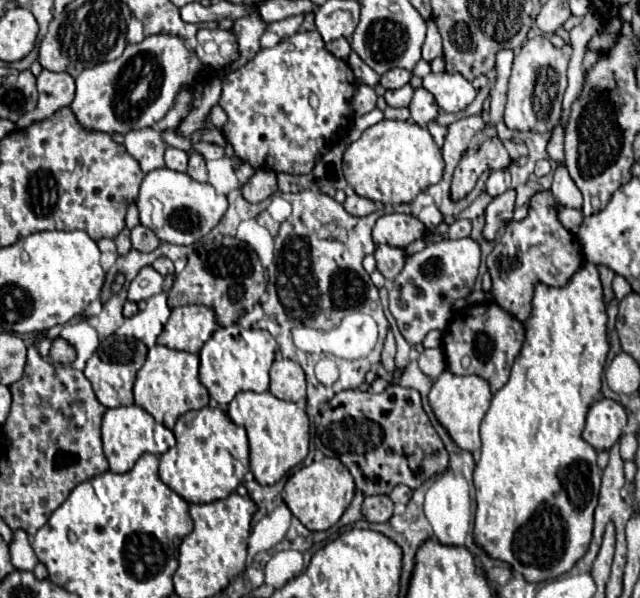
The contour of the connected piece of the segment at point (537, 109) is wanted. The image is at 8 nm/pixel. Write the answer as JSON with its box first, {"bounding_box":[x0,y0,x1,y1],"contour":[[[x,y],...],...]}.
{"bounding_box":[504,36,570,134],"contour":[[[536,36],[522,44],[518,56],[514,56],[514,66],[508,84],[508,102],[504,110],[504,122],[510,130],[548,134],[560,124],[562,94],[566,90],[566,70],[570,60],[570,46],[562,50],[554,48],[546,36]]]}

